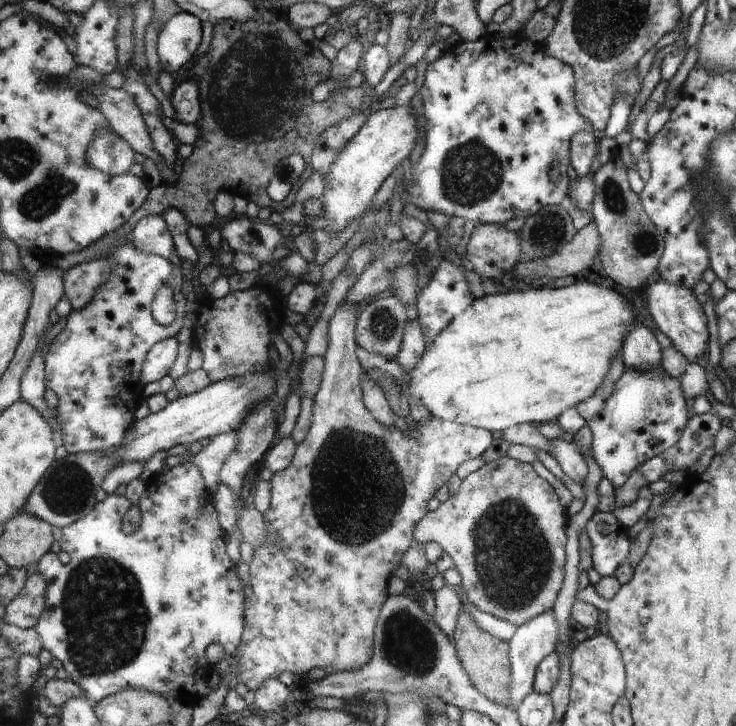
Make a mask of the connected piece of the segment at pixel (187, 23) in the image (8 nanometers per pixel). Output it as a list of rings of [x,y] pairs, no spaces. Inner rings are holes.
[[[186,11],[180,13],[161,30],[158,44],[160,64],[172,74],[194,56],[202,40],[200,19]]]

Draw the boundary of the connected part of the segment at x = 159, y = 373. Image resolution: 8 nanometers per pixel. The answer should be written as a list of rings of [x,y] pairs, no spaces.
[[[172,337],[159,342],[151,353],[147,356],[145,367],[143,368],[143,379],[149,382],[162,380],[171,374],[178,356],[178,339]]]

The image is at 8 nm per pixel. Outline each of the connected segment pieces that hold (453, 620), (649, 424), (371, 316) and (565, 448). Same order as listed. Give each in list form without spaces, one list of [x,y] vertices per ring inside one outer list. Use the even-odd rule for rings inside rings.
[[[444,585],[434,593],[435,607],[434,622],[446,636],[452,639],[457,625],[457,618],[462,609],[461,598],[455,593],[454,587]]]
[[[662,366],[649,371],[625,368],[601,413],[586,424],[593,434],[591,455],[602,469],[603,476],[612,482],[616,492],[643,462],[658,457],[680,440],[684,429],[687,428],[688,419],[689,410],[686,410],[680,381],[672,378]]]
[[[398,296],[376,298],[359,313],[356,340],[368,352],[394,358],[401,349],[407,323],[406,308]]]
[[[558,438],[550,442],[550,455],[559,462],[564,474],[583,486],[583,482],[588,476],[588,465],[586,465],[582,453],[576,450],[570,442],[563,439]]]

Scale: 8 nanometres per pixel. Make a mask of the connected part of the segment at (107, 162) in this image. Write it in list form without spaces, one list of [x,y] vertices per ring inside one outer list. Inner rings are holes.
[[[101,127],[90,146],[88,158],[100,170],[116,175],[126,175],[132,164],[140,161],[140,154],[112,127]]]

